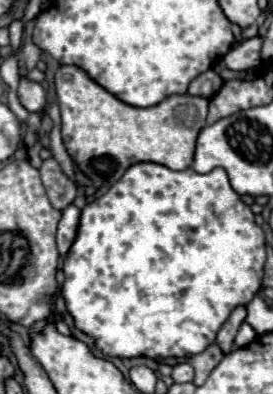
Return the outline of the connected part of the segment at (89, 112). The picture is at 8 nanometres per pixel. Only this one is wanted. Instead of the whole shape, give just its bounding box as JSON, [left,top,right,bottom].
[55,66,205,184]

